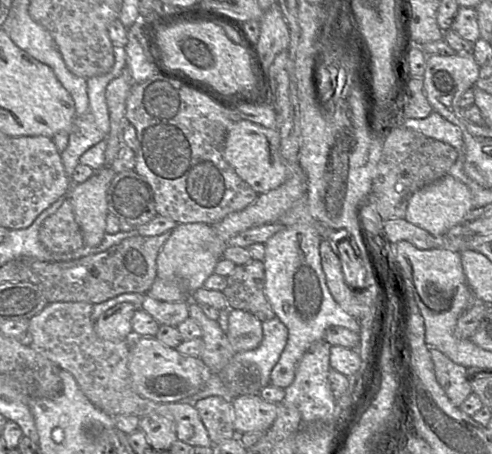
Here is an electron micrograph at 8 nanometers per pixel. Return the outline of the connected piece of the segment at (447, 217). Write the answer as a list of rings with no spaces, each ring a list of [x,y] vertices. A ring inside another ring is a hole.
[[[447,174],[444,178],[416,191],[409,200],[405,219],[433,235],[444,235],[460,225],[466,215],[475,209],[468,185]]]

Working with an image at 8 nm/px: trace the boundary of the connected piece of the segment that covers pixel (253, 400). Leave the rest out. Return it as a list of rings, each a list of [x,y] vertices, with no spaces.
[[[243,395],[232,399],[234,428],[238,435],[266,432],[277,416],[277,404],[267,402],[258,395]]]

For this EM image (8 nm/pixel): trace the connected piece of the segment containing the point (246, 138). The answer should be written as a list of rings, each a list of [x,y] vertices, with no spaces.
[[[235,120],[227,132],[224,157],[237,175],[255,192],[262,194],[280,186],[286,179],[286,165],[280,154],[280,133],[248,120]]]

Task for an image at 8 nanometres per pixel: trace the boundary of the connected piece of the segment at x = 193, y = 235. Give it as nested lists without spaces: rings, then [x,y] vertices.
[[[183,223],[178,224],[170,233],[169,238],[161,247],[156,264],[157,278],[176,281],[182,289],[190,296],[193,292],[203,286],[204,281],[214,272],[216,263],[223,256],[225,244],[220,241],[211,225],[205,223]]]

